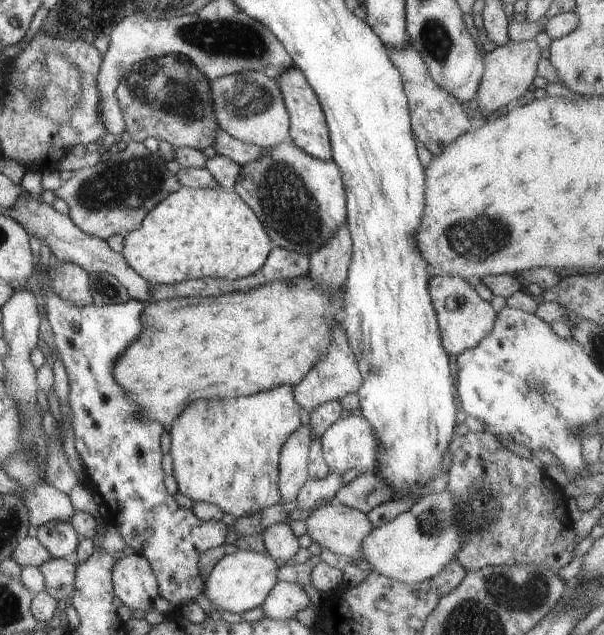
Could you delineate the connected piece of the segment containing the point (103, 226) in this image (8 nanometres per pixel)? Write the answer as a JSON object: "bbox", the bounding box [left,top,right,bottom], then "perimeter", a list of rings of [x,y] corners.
{"bbox":[54,141,181,240],"perimeter":[[[131,141],[105,152],[96,165],[72,172],[70,179],[54,191],[55,197],[69,205],[69,219],[87,235],[104,240],[117,234],[126,236],[141,227],[141,222],[154,206],[181,189],[177,174],[169,171],[167,162],[160,153],[152,153],[142,142]]]}

